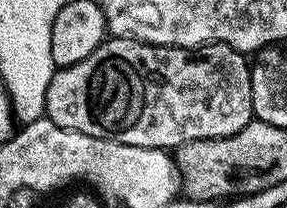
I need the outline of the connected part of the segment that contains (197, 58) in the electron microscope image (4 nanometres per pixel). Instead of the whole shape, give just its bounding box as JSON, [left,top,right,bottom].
[46,36,253,151]

